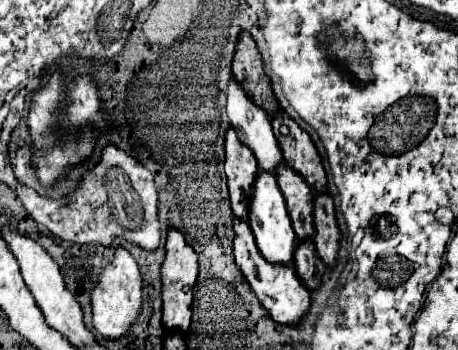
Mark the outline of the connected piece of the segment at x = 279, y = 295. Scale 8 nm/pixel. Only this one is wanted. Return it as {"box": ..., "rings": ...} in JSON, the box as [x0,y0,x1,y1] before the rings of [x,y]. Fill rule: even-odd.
{"box":[234,219,310,325],"rings":[[[236,219],[234,223],[234,231],[236,231],[236,239],[234,239],[234,259],[236,265],[242,269],[248,285],[252,287],[252,291],[256,293],[256,297],[260,299],[260,303],[264,305],[264,309],[268,311],[270,317],[274,317],[276,323],[280,325],[300,325],[302,319],[310,313],[310,291],[306,287],[302,287],[300,279],[296,277],[296,271],[292,265],[272,265],[268,263],[260,251],[256,249],[254,243],[254,235],[248,227],[246,221]]]}

